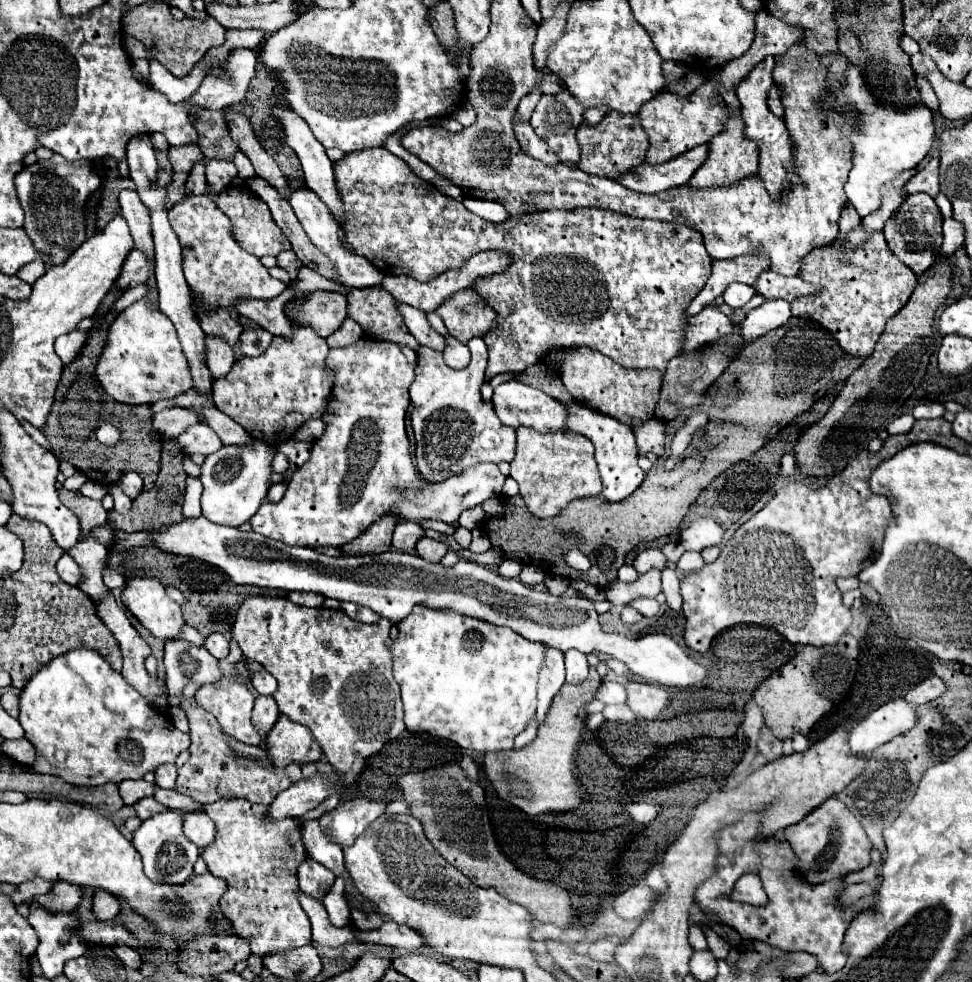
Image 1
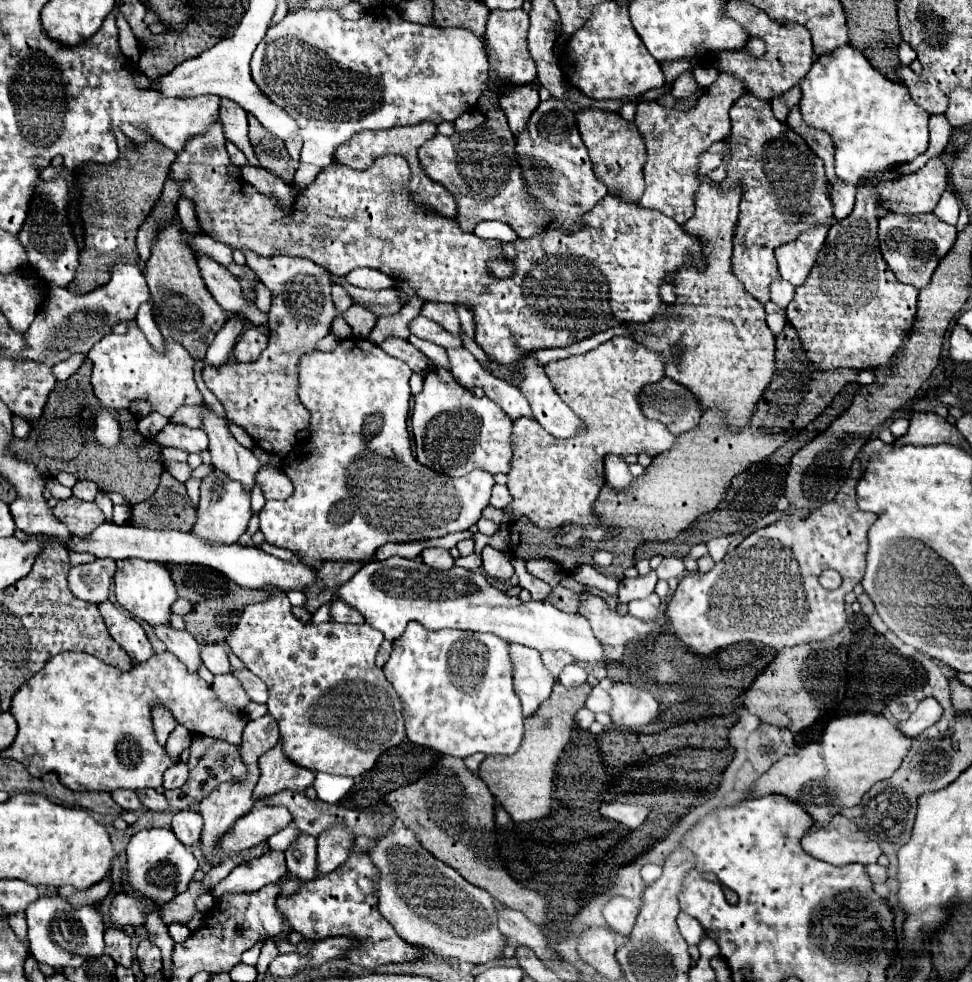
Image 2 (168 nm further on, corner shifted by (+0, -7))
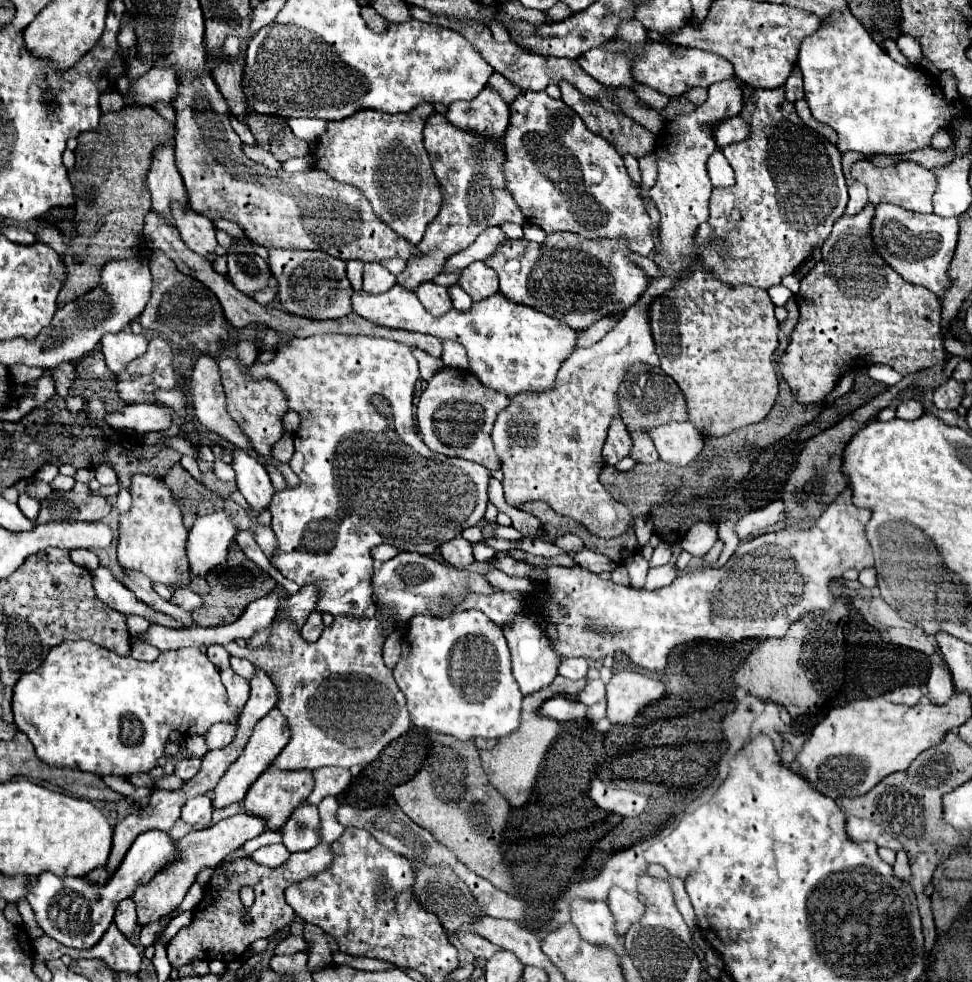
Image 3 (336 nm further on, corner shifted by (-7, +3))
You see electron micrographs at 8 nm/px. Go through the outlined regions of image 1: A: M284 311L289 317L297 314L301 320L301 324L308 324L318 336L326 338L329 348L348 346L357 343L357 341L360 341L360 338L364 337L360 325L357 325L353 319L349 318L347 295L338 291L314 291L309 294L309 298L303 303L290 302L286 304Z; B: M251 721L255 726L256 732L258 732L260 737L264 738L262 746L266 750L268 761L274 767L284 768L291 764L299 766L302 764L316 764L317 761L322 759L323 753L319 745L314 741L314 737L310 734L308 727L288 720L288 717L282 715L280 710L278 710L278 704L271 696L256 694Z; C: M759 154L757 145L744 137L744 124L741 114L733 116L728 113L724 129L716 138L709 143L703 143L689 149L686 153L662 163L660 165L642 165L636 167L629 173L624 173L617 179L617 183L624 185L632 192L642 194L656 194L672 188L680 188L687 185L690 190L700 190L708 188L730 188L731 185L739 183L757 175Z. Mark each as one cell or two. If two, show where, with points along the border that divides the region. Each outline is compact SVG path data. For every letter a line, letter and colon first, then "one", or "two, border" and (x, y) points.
A: two, border (348, 318), (338, 328), (326, 338)
B: two, border (281, 714), (272, 726), (265, 738)
C: two, border (709, 143), (706, 160), (691, 175), (687, 184)

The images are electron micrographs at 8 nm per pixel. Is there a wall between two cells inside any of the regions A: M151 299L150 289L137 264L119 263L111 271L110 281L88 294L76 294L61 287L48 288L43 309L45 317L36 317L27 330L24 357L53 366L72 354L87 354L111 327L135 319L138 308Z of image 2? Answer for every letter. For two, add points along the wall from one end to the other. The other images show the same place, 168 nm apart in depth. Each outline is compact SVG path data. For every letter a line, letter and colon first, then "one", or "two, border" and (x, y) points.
A: one

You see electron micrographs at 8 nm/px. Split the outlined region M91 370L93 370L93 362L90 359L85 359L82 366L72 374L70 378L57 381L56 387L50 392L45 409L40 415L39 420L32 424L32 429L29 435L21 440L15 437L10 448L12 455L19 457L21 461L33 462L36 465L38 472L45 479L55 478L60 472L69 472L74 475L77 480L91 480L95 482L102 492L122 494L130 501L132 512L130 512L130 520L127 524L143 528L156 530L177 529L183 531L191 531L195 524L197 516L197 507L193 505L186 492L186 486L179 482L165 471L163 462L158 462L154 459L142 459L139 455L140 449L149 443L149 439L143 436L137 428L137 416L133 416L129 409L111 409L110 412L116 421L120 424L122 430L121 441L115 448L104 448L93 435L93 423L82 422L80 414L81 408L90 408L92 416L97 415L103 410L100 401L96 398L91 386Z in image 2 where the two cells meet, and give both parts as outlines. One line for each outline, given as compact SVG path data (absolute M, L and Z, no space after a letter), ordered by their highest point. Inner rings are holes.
M85 359L82 366L72 374L70 378L57 381L56 387L50 392L48 401L46 402L45 409L40 415L39 420L36 420L32 424L32 429L29 435L21 440L15 437L10 448L12 449L12 455L19 457L21 461L33 462L36 465L38 472L42 474L45 479L55 478L60 472L69 472L74 475L77 480L91 480L95 482L102 492L122 494L130 501L130 506L133 504L139 504L148 500L158 489L159 481L162 472L165 472L163 462L158 462L154 459L142 459L139 455L140 449L149 443L149 439L143 436L143 433L139 432L137 428L138 419L137 416L133 416L129 409L111 409L110 412L116 421L120 424L122 430L121 441L115 448L104 448L93 435L93 423L82 422L80 420L80 414L78 414L81 408L90 408L92 416L97 415L103 410L100 401L96 398L91 386L91 370L93 370L93 362L90 359Z
M162 472L158 489L150 499L131 505L127 524L156 530L177 529L191 531L197 516L186 492L186 486L170 474Z

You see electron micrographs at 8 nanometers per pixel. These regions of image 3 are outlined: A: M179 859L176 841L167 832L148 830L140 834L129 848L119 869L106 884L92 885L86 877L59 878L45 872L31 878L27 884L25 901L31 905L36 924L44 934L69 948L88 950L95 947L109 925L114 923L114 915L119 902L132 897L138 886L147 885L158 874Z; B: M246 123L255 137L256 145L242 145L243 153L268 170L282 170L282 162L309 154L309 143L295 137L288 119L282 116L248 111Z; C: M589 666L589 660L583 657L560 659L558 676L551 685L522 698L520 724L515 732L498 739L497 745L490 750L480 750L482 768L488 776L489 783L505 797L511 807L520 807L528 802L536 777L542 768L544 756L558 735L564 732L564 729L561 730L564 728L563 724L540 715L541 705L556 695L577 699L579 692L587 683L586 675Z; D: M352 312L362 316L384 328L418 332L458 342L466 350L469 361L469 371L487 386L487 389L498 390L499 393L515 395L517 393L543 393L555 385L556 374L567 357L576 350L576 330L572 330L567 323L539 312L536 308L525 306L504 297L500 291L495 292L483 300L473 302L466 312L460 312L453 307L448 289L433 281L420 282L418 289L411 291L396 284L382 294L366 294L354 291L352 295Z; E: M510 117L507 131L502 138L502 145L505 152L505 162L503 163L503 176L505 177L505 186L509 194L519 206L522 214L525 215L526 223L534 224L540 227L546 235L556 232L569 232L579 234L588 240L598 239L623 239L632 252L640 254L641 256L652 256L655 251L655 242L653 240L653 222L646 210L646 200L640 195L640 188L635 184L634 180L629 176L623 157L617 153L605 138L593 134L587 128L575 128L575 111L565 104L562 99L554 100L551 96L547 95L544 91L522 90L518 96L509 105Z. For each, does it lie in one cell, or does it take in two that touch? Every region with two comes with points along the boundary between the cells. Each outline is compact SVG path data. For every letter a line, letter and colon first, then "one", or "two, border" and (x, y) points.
A: one
B: two, border (256, 145), (258, 144), (266, 149), (280, 163)
C: two, border (558, 675), (560, 674), (573, 680), (585, 679)
D: two, border (414, 291), (417, 300), (432, 315), (441, 315), (453, 307)
E: one

